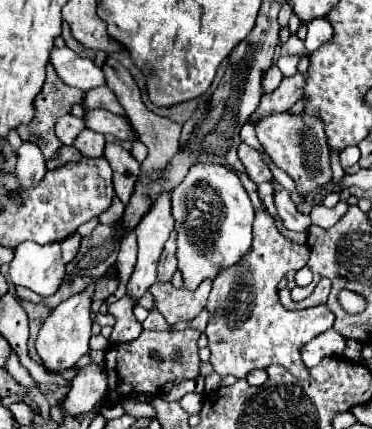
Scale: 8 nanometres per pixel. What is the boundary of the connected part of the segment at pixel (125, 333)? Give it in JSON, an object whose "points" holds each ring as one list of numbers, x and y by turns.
{"points":[[124,296,122,300,110,304,108,312,116,316,116,324,114,324,114,332,110,336,110,340,114,344,118,342,128,342,128,340,134,340,140,336,142,332,142,324,134,318,132,314,132,306,134,302,130,300,130,296]]}

